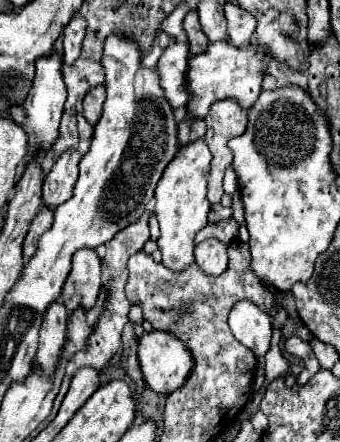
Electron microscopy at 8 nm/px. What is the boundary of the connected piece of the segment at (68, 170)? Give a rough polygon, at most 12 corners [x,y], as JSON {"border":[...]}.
{"border":[[68,149],[44,177],[42,201],[56,209],[78,179],[78,149]]}

